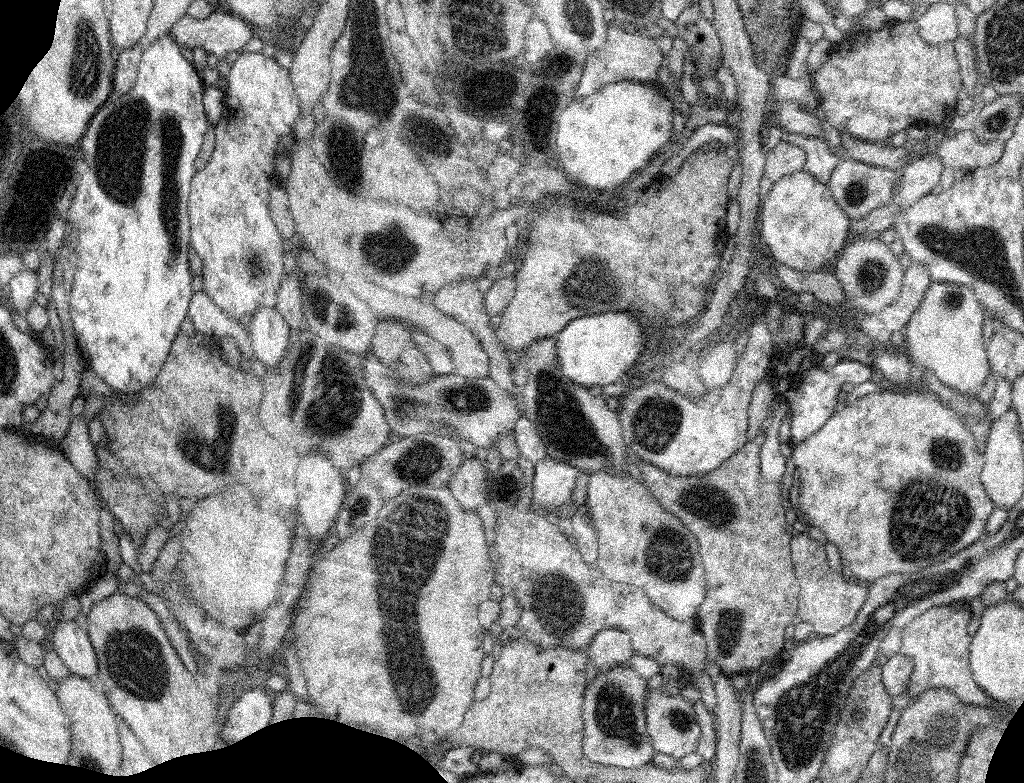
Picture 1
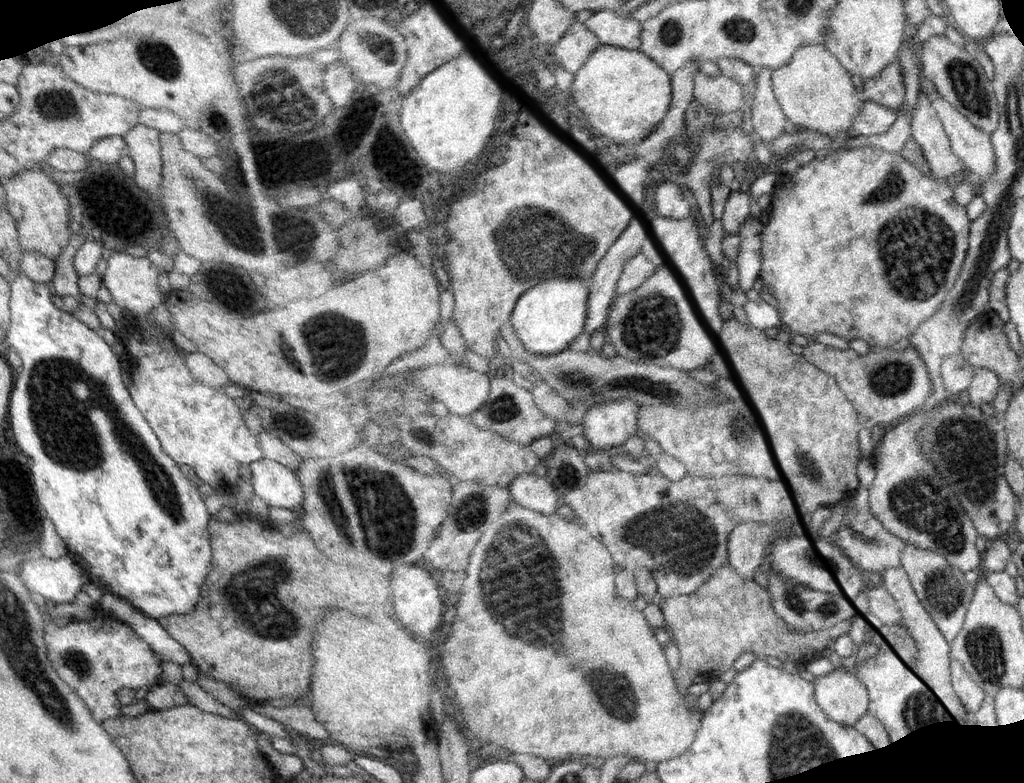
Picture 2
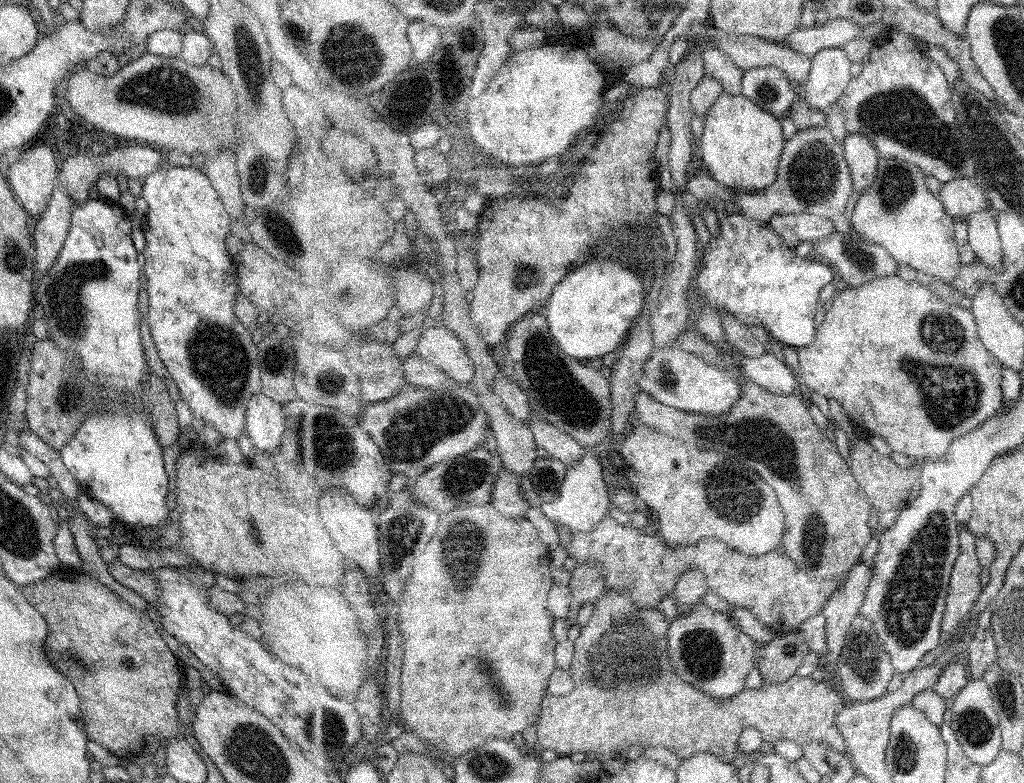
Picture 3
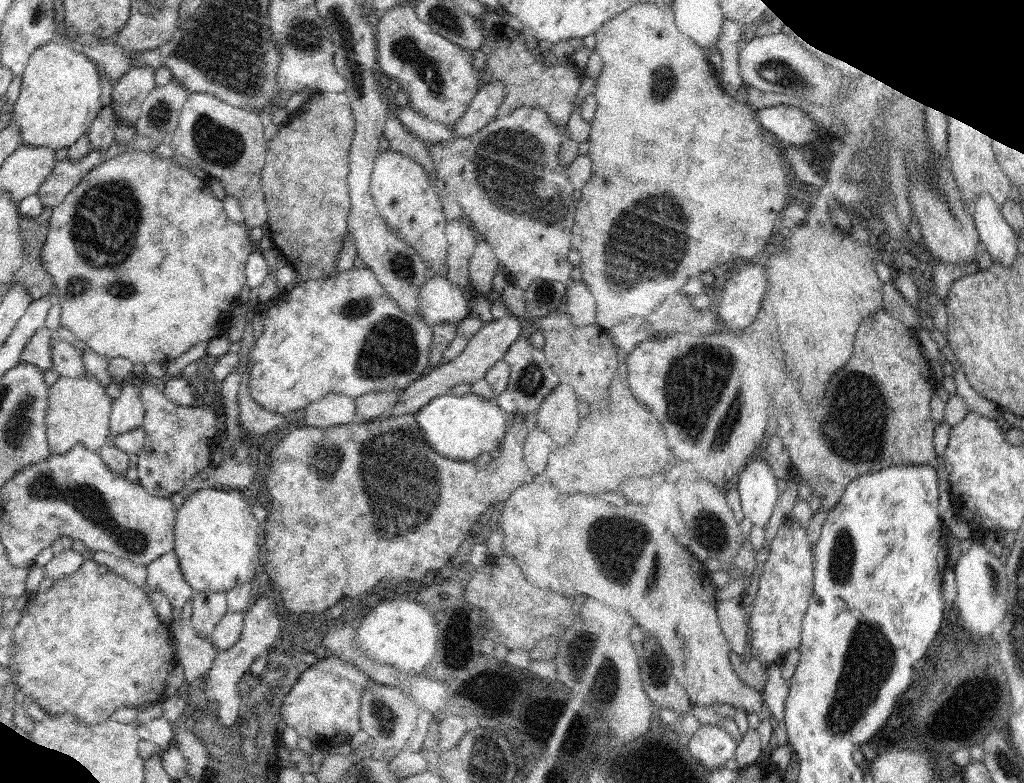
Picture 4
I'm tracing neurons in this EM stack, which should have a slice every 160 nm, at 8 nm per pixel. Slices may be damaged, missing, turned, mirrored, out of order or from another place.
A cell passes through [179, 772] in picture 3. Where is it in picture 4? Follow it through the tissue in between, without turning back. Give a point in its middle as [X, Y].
[1002, 240]

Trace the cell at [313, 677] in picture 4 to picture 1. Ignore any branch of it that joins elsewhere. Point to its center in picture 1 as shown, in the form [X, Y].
[627, 57]

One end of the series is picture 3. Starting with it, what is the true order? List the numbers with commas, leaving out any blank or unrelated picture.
3, 1, 2, 4

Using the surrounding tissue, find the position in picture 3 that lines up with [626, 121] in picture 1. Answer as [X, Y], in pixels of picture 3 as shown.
[536, 86]

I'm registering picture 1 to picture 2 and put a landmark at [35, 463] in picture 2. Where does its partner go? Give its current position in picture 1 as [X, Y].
[79, 173]

